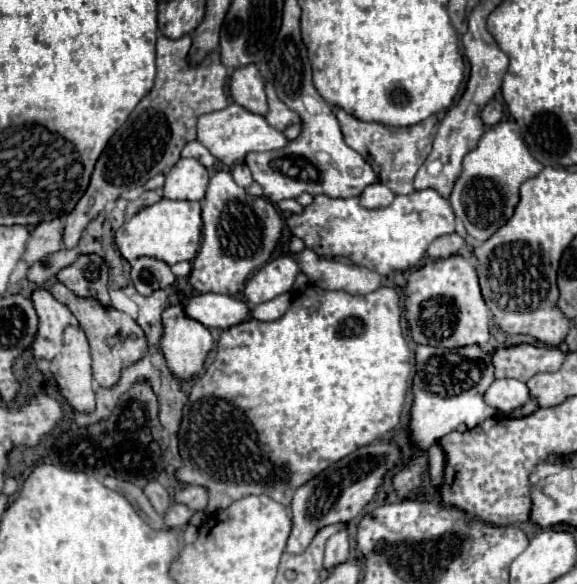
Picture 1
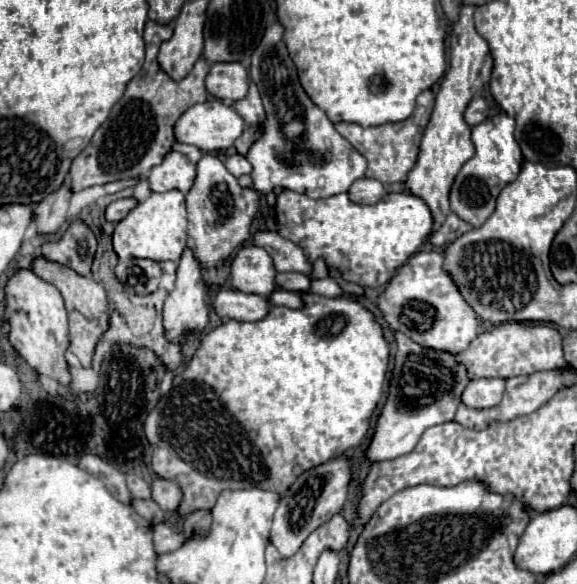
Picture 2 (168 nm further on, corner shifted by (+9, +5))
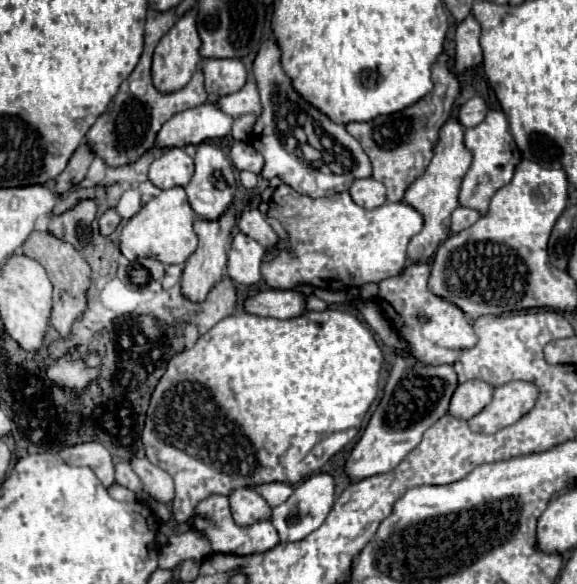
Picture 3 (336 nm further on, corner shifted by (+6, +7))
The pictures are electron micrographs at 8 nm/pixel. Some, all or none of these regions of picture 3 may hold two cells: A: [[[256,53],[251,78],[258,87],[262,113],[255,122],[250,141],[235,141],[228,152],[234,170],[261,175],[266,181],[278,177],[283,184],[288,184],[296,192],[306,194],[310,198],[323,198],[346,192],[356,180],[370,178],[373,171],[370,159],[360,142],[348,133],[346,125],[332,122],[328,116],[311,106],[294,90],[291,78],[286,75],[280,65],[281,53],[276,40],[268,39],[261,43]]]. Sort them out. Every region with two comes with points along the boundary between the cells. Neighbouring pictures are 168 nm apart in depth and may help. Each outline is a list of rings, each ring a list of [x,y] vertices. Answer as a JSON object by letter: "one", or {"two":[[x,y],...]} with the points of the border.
{"A":{"two":[[250,141],[251,145],[264,160],[260,170],[261,174]]}}

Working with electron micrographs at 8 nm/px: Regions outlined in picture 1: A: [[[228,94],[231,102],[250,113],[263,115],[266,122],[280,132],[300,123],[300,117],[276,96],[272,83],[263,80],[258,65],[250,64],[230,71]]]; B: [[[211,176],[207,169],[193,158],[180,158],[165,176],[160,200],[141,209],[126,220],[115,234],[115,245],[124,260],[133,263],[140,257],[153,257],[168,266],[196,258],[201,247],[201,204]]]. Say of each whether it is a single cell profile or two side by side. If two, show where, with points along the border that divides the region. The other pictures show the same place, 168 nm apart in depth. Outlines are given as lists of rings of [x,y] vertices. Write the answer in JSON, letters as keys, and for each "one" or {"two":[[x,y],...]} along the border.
{"A":{"two":[[265,82],[264,92],[267,111],[263,116]]},"B":{"two":[[162,196],[172,199],[198,200],[201,202]]}}

